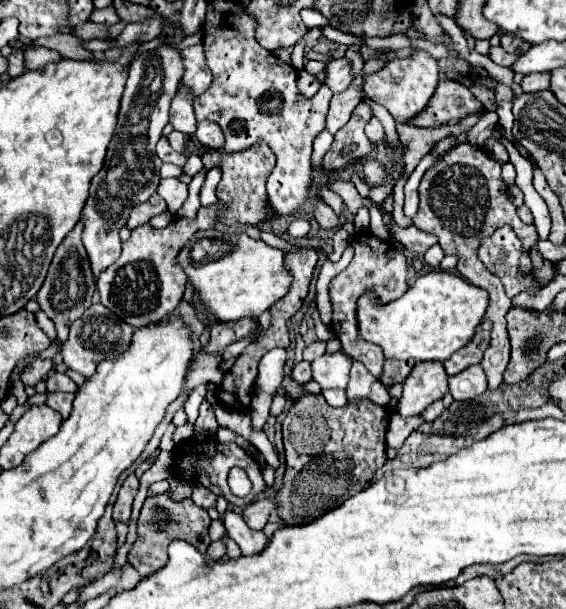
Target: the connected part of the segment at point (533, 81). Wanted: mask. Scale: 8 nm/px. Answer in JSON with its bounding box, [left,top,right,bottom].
[520,72,550,92]

